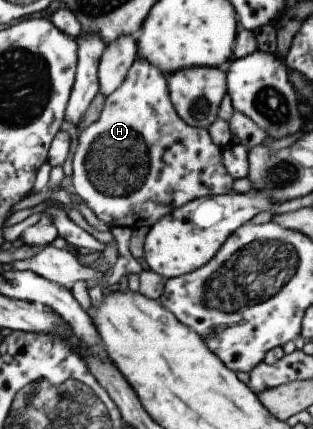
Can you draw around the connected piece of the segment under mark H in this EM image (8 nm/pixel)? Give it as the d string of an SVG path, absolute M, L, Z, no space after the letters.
M141 57L132 63L119 89L106 97L99 120L83 129L77 139L71 189L111 229L151 228L161 217L191 201L232 192L234 180L223 165L222 149L211 141L207 129L191 127L179 117L171 103L166 75Z

